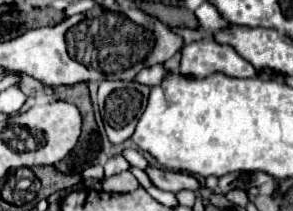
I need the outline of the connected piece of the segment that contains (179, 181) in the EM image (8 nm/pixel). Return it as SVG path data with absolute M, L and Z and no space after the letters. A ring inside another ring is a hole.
M148 167L146 175L150 177L152 185L156 185L158 189L164 189L164 191L178 193L182 189L192 189L192 191L200 189L200 183L188 173L176 173L176 171L166 171L166 169L158 169L158 167Z

